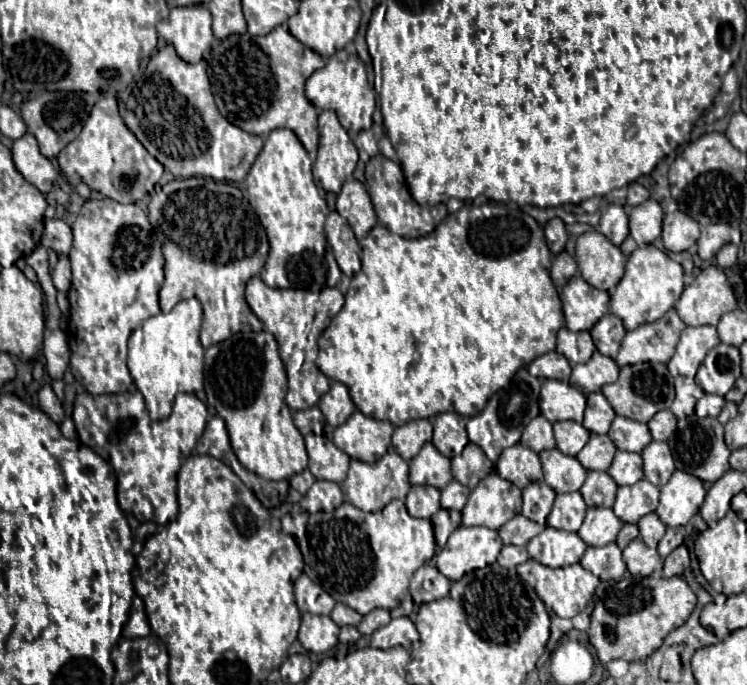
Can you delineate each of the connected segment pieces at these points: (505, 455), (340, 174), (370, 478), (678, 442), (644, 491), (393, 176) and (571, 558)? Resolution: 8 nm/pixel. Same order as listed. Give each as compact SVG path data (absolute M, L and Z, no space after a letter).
M512 445L504 449L496 463L496 471L502 479L508 479L520 489L524 489L532 481L542 479L542 467L540 467L538 453L522 445Z
M322 111L318 117L320 133L318 157L314 161L314 179L324 191L340 193L346 177L352 175L358 151L334 111Z
M386 453L376 463L364 463L364 461L350 461L348 477L340 483L344 499L362 509L362 511L382 511L392 499L406 499L410 491L408 481L408 463L400 459L398 453Z
M712 417L694 419L684 429L678 429L674 433L674 437L668 441L676 467L684 473L696 475L702 481L714 483L716 479L720 479L720 475L724 475L724 471L730 469L730 465L728 465L730 449L726 447L722 433L724 433L722 423L718 423L718 419L712 419Z
M640 479L638 483L630 487L618 487L614 513L624 523L638 523L640 517L656 511L658 503L658 487L654 487L650 481Z
M376 155L368 161L366 165L366 183L368 183L368 193L372 197L378 223L390 229L392 233L400 237L422 237L428 235L440 221L445 219L449 212L445 204L439 204L434 207L420 207L412 199L406 183L404 183L404 173L402 167L382 155Z
M546 527L526 547L530 559L546 567L574 565L586 551L586 543L580 539L578 533L568 533L552 527Z

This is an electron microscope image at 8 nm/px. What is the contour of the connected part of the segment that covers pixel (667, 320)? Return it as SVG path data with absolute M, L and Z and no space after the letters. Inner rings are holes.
M670 309L664 317L654 323L644 323L634 331L628 331L620 343L616 355L618 367L636 363L668 363L676 351L680 333L684 331L684 321L678 317L676 309Z

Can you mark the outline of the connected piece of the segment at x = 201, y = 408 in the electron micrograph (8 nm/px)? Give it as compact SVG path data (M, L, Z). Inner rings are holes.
M140 391L116 395L80 393L74 401L72 419L78 439L112 465L118 479L118 503L126 513L132 513L142 523L154 521L158 525L176 519L176 473L202 437L208 419L208 409L196 395L176 395L172 415L166 421L154 422Z

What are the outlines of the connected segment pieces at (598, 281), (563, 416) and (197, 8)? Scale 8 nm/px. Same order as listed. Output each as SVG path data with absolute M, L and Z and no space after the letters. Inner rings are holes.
M598 231L582 233L576 241L576 263L582 277L596 289L612 291L624 275L626 257Z
M544 381L540 391L540 413L550 421L576 421L582 423L586 397L562 381Z
M192 5L170 9L168 19L160 21L156 29L166 43L174 45L180 59L186 63L198 63L210 51L214 41L210 25L210 11L204 5Z

